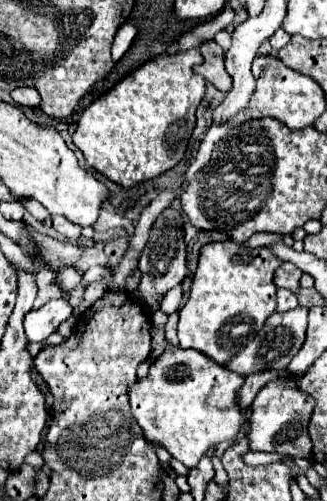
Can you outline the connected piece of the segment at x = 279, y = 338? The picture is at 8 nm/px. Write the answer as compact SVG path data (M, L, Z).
M297 306L285 314L275 312L267 318L263 330L257 334L257 338L243 350L239 352L231 362L227 362L225 366L241 376L247 376L251 372L259 372L259 370L279 370L285 372L289 362L293 360L293 356L301 350L303 342L305 342L305 330L307 330L307 306Z

